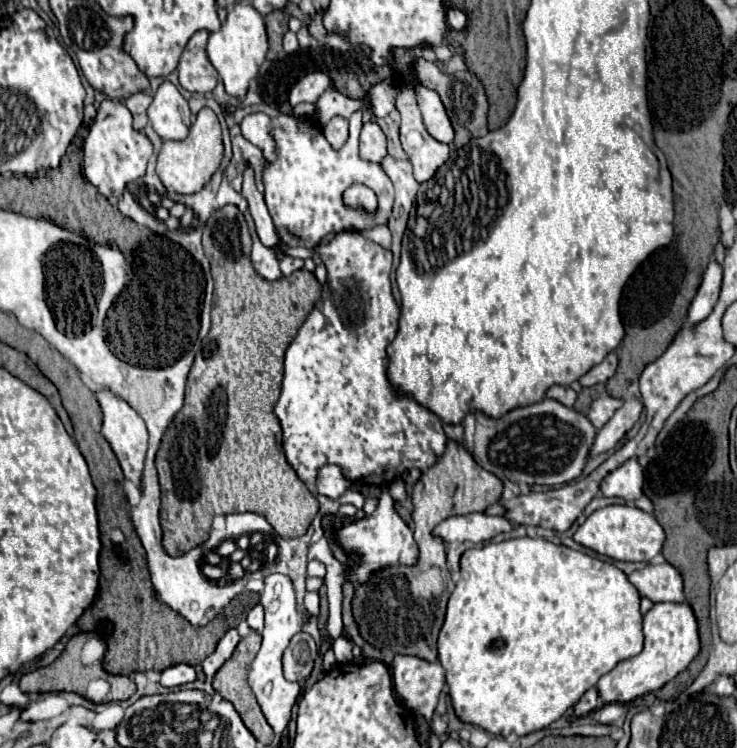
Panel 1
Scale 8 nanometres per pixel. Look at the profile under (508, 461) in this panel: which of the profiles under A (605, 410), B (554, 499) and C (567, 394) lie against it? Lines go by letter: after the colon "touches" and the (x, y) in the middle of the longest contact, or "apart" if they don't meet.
A: touches (591, 422)
B: touches (560, 485)
C: touches (559, 402)

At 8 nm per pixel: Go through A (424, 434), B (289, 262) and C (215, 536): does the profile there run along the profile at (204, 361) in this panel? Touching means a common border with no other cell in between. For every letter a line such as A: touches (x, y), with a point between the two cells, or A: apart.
A: touches (280, 392)
B: touches (293, 272)
C: touches (257, 514)

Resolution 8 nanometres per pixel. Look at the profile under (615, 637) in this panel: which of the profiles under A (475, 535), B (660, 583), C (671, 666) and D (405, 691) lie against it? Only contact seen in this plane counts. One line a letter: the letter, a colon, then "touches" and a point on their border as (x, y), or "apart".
A: touches (483, 543)
B: touches (633, 586)
C: touches (630, 656)
D: touches (444, 672)

